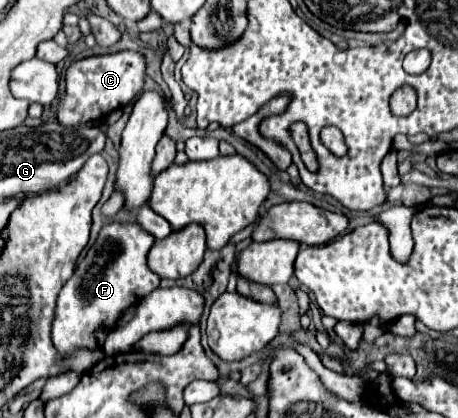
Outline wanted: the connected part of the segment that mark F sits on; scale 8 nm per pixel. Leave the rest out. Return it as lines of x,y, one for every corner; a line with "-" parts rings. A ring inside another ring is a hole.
111,221
101,229
97,241
89,247
85,259
77,265
73,277
63,285
57,297
51,339
63,359
73,357
79,349
101,349
107,335
117,327
123,309
137,305
147,293
159,287
161,277
147,267
147,253
153,243
155,237
137,221

